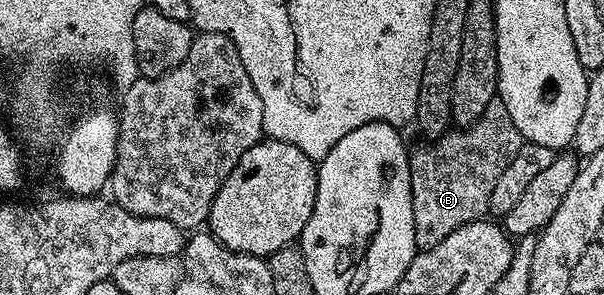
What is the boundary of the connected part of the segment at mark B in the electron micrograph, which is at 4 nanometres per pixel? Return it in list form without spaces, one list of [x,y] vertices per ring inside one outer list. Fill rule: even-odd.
[[[496,99],[491,102],[491,106],[487,106],[487,110],[483,110],[483,114],[470,128],[450,130],[437,140],[422,143],[422,148],[416,149],[414,147],[412,149],[409,158],[409,169],[411,170],[411,202],[413,203],[413,221],[415,222],[415,242],[418,249],[424,250],[443,242],[443,238],[447,238],[447,234],[451,234],[451,230],[459,230],[459,226],[467,226],[467,222],[480,220],[489,212],[491,190],[495,190],[495,182],[503,175],[503,170],[507,170],[507,165],[511,163],[511,158],[515,158],[515,154],[519,154],[522,143],[519,130],[515,130],[515,122],[511,122],[511,114],[507,114],[507,106],[503,106],[500,99]]]

